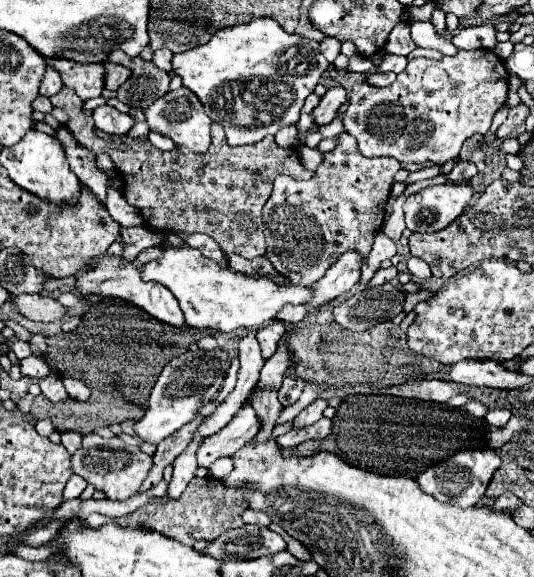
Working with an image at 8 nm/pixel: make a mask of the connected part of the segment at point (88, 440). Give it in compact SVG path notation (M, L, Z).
M88 434L88 436L84 436L82 448L76 450L76 454L72 456L72 470L74 470L74 474L82 476L96 490L104 490L106 496L112 498L112 500L126 500L126 498L134 496L140 490L142 482L146 480L152 464L154 464L152 456L144 454L136 446L124 444L116 436L106 440L106 438Z

